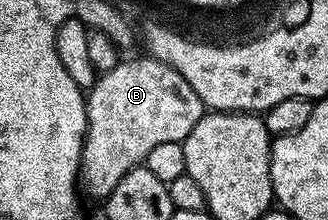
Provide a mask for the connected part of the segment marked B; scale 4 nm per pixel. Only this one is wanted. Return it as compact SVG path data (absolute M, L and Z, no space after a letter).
M146 58L147 60L127 60L117 63L108 72L102 73L96 79L95 85L86 93L85 99L87 101L87 132L83 136L83 158L81 161L81 184L91 196L99 196L99 198L106 198L107 195L113 190L113 186L117 186L117 182L129 170L140 167L146 161L149 150L153 150L156 146L161 146L161 142L177 142L183 143L193 130L193 126L197 126L197 122L205 114L205 109L201 98L197 98L197 94L193 94L193 90L189 86L189 82L185 82L185 78L181 78L181 74L177 74L177 70L173 70L167 64L162 64L160 60L154 58Z

